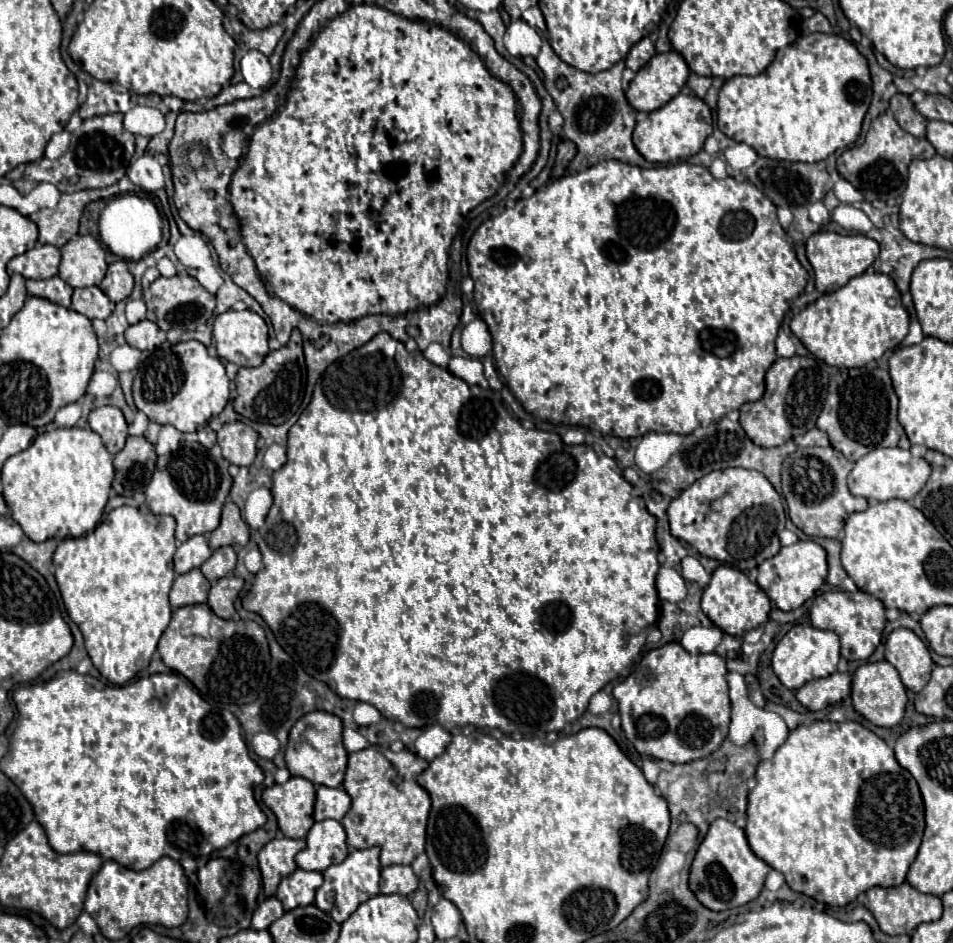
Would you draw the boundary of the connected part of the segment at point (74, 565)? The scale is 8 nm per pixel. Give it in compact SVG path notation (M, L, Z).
M121 506L111 510L107 520L103 520L91 534L81 538L65 538L59 542L55 550L53 556L55 578L67 614L81 628L85 648L95 668L111 684L123 686L131 678L135 678L141 670L145 670L151 662L153 652L157 650L161 634L169 626L171 620L169 590L175 580L173 554L177 550L173 532L175 532L175 518L141 514L139 508Z

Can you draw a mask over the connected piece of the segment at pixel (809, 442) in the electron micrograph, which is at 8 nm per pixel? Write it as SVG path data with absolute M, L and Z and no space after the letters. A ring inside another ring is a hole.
M813 428L809 430L807 434L799 436L799 438L793 438L799 446L829 446L829 438L827 434L823 434L819 428Z

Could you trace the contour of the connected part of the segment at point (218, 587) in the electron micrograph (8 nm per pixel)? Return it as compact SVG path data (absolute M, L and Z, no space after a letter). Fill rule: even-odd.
M225 576L219 582L215 582L209 590L209 608L219 616L219 618L233 618L235 614L235 598L239 590L243 588L243 578L239 576Z

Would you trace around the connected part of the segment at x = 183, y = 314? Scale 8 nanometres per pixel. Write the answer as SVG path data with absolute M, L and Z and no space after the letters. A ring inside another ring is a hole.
M179 272L171 278L157 278L151 286L143 292L143 300L147 304L147 320L155 322L161 330L193 330L199 324L205 324L215 310L215 296L207 292L193 276L187 272Z

